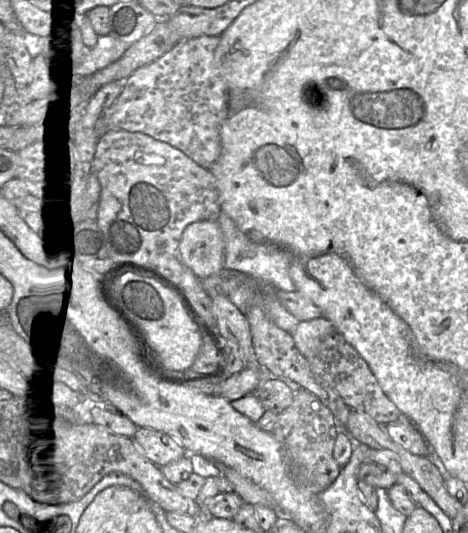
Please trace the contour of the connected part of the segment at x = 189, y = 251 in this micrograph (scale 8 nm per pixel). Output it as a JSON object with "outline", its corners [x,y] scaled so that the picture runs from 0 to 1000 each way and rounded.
{"outline":[[[421,415],[391,433],[380,484],[425,523],[479,503],[481,456],[466,415]]]}

